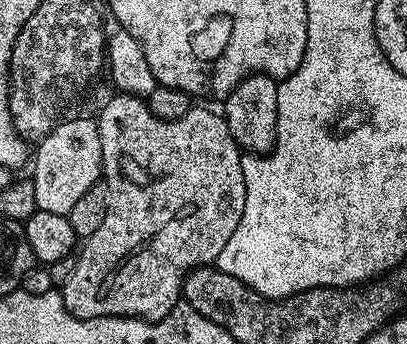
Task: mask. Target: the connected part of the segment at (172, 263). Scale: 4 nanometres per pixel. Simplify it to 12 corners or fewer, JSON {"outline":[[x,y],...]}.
{"outline":[[219,112],[98,116],[108,210],[64,305],[160,321],[242,219]]}

